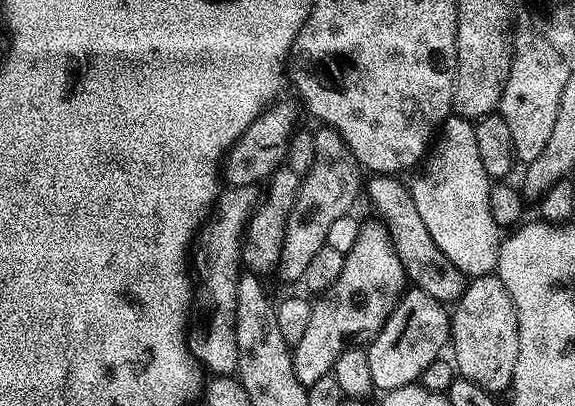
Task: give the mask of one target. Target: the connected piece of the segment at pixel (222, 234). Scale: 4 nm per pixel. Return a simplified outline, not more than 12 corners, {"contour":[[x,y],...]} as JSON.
{"contour":[[256,185],[222,188],[199,235],[209,302],[191,333],[213,375],[237,372],[237,282]]}

